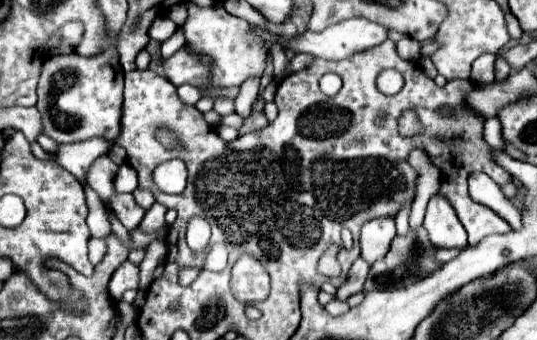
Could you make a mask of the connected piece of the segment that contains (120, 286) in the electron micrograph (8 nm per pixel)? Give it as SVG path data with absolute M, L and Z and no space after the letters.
M128 260L121 264L110 279L110 294L114 300L122 300L122 294L139 286L139 268Z

